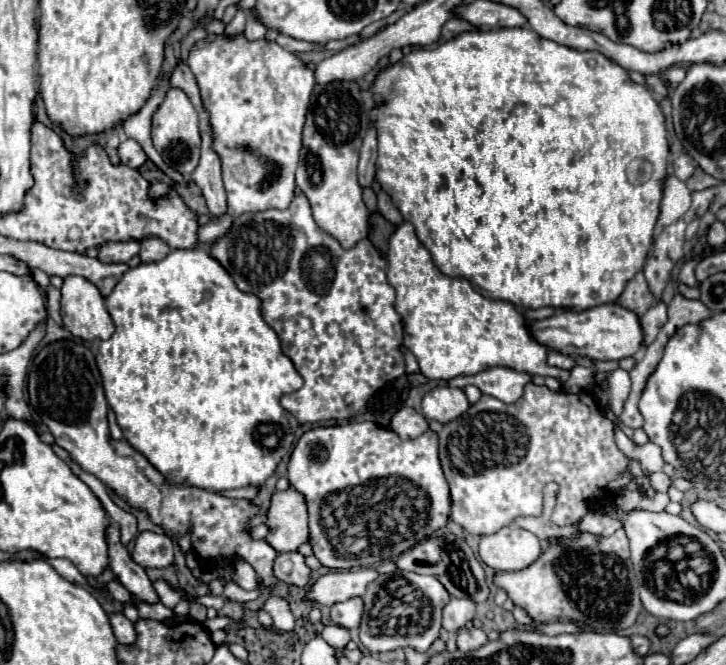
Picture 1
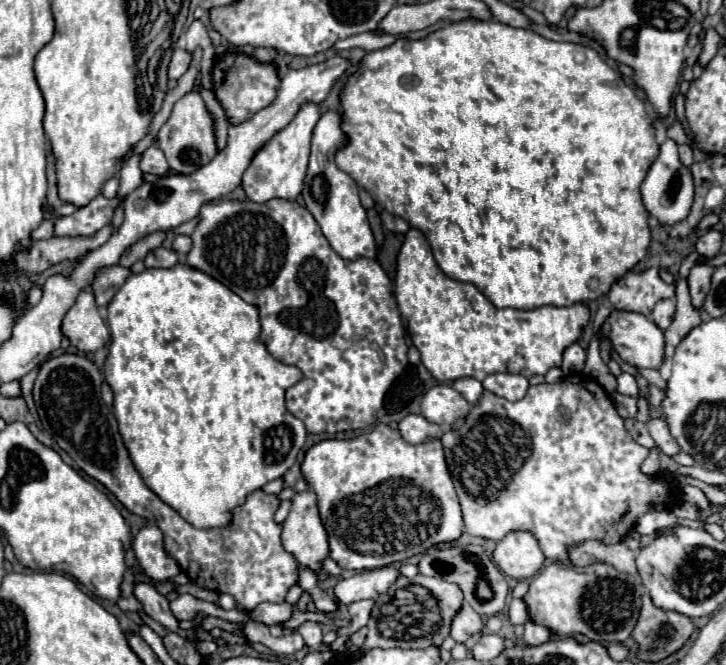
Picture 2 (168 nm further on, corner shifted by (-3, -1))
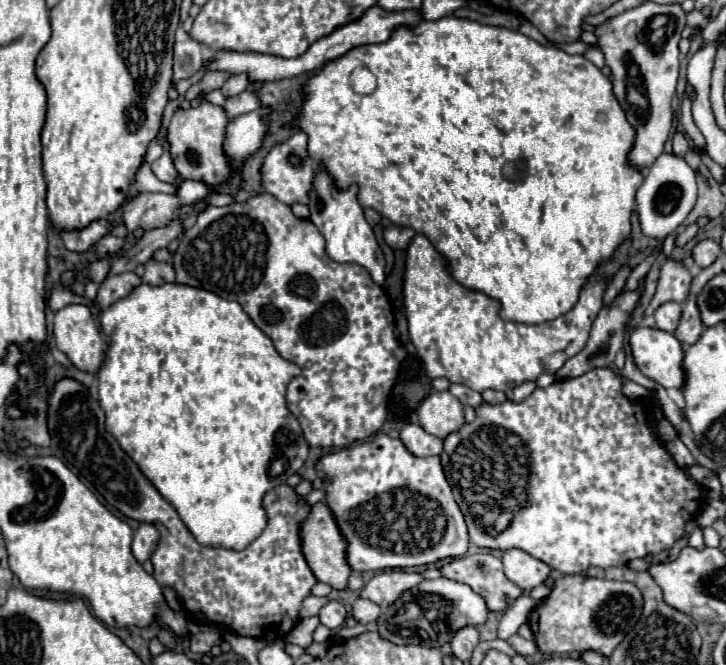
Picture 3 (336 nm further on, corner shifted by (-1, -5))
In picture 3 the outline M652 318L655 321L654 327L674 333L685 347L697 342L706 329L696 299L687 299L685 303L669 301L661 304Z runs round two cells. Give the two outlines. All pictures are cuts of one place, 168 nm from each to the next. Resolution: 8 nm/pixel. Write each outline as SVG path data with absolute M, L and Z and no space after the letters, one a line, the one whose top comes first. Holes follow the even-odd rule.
M687 299L684 303L681 319L674 335L686 347L697 342L704 329L706 327L701 321L701 314L696 299Z
M672 302L661 304L652 318L655 321L654 327L664 332L675 333L681 319L684 303Z

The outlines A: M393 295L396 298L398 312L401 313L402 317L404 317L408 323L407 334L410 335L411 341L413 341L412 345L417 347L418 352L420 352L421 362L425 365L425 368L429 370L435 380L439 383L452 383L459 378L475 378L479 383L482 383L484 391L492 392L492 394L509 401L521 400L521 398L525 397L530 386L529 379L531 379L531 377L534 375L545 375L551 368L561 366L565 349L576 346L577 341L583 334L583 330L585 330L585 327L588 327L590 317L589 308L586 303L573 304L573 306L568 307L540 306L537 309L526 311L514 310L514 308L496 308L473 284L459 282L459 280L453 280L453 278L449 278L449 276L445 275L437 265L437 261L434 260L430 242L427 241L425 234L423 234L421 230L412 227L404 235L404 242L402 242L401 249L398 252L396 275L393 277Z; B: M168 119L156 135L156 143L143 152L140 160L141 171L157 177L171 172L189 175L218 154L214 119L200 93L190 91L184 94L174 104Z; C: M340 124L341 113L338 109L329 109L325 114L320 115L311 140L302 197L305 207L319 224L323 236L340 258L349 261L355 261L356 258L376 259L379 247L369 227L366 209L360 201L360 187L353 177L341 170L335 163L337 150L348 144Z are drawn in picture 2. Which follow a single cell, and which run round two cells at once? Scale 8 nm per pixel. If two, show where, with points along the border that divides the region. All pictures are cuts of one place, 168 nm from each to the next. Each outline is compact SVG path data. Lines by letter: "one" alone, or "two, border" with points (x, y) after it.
A: two, border (528, 379), (522, 374), (495, 372), (487, 375), (482, 382)
B: two, border (156, 143), (164, 154), (171, 171)
C: one

